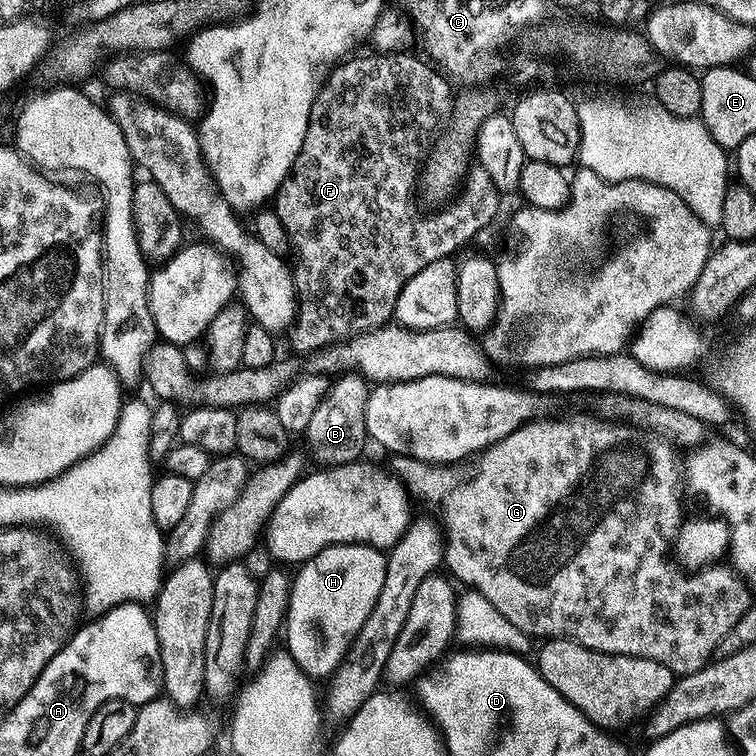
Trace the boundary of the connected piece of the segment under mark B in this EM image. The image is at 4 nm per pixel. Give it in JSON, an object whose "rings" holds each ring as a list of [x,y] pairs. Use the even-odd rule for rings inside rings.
{"rings":[[[351,371],[329,383],[328,392],[314,410],[307,426],[307,451],[313,461],[317,460],[317,465],[336,467],[339,464],[354,464],[361,459],[360,451],[363,450],[364,444],[366,445],[364,415],[370,384],[359,371]]]}

